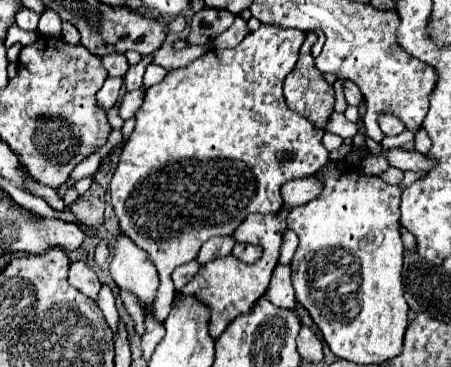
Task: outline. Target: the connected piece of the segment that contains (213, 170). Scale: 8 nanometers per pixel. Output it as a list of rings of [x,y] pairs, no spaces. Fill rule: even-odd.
[[[261,26],[247,34],[239,46],[223,52],[207,52],[189,68],[171,70],[159,84],[145,92],[135,130],[123,146],[111,178],[111,204],[121,230],[149,254],[159,272],[161,284],[153,302],[153,318],[157,322],[167,318],[175,300],[171,272],[177,266],[195,260],[199,248],[211,236],[231,236],[247,214],[279,212],[283,206],[279,188],[287,180],[315,174],[329,160],[329,152],[321,144],[323,130],[289,110],[281,92],[285,76],[295,68],[303,40],[305,32],[301,30]],[[283,152],[291,152],[293,160],[281,164],[279,154]]]

